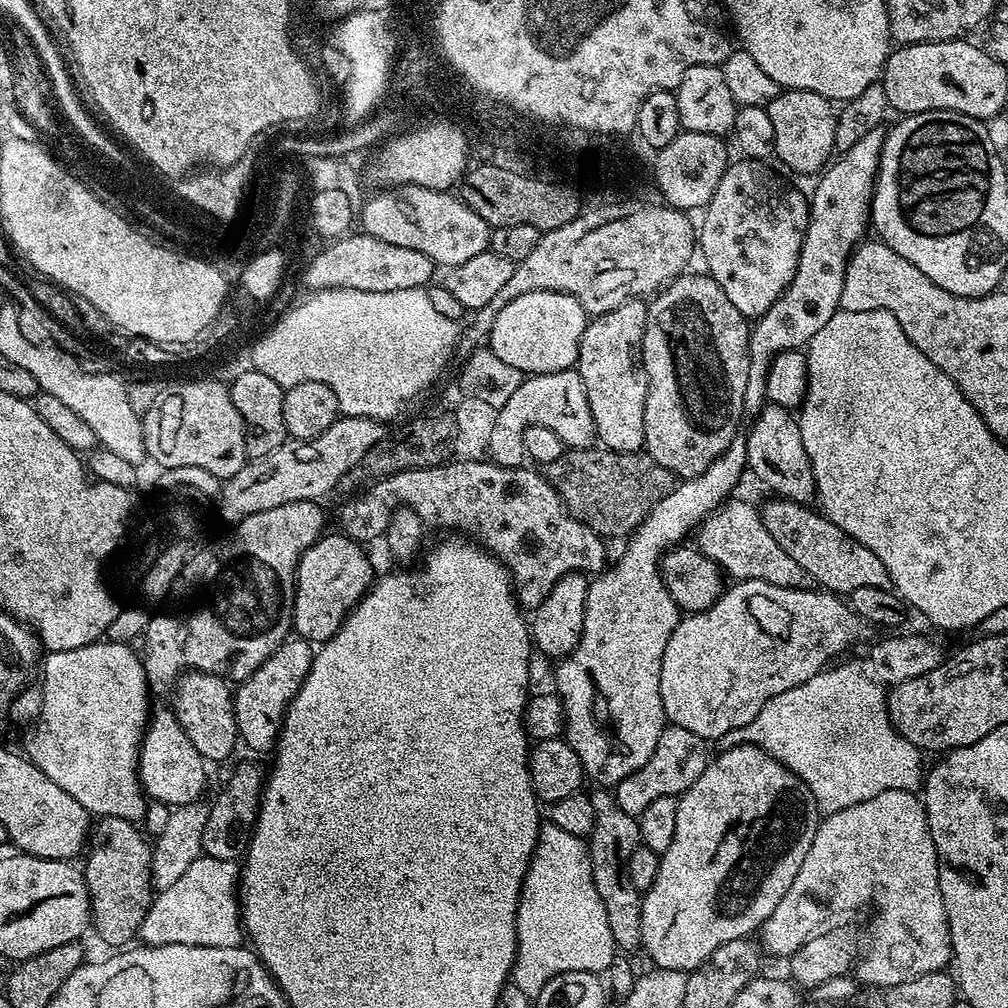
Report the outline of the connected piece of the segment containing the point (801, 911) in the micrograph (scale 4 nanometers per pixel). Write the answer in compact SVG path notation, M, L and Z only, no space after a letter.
M886 790L882 794L874 794L870 798L866 798L866 802L858 802L854 806L846 806L837 812L827 813L821 819L816 826L814 842L810 842L810 850L806 850L806 858L802 858L802 867L798 870L796 877L794 877L794 882L790 882L790 890L786 890L782 902L778 902L778 906L774 906L774 914L770 914L770 918L766 918L764 925L758 929L758 937L760 936L761 940L759 940L759 943L762 945L763 951L767 955L769 952L772 956L791 958L810 937L817 935L818 929L821 927L819 924L824 920L824 900L829 900L836 908L864 908L867 904L872 904L873 910L876 911L872 916L872 933L868 936L868 945L865 948L863 945L862 955L854 968L855 979L861 985L871 986L876 990L886 990L890 986L898 986L898 982L910 982L910 978L918 978L922 974L938 972L949 967L950 961L953 959L952 939L950 938L950 926L946 918L946 902L942 902L940 859L936 853L934 838L930 834L928 815L924 812L923 799L916 792Z

